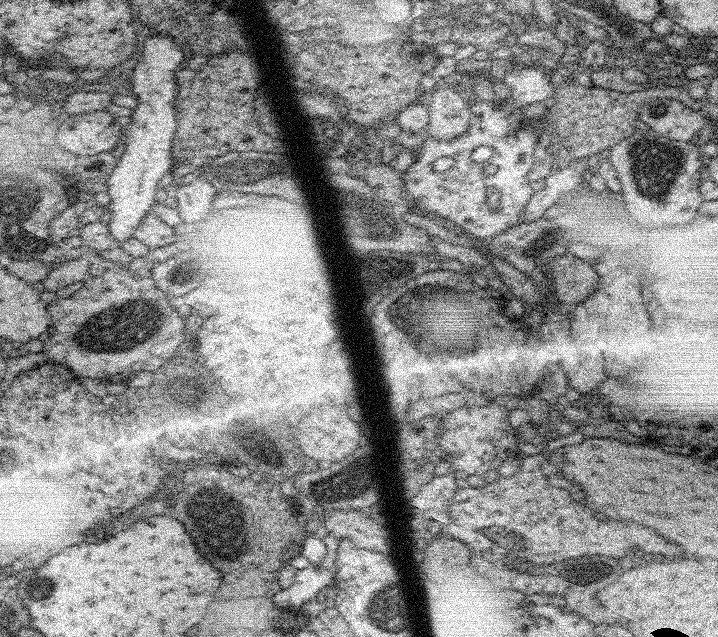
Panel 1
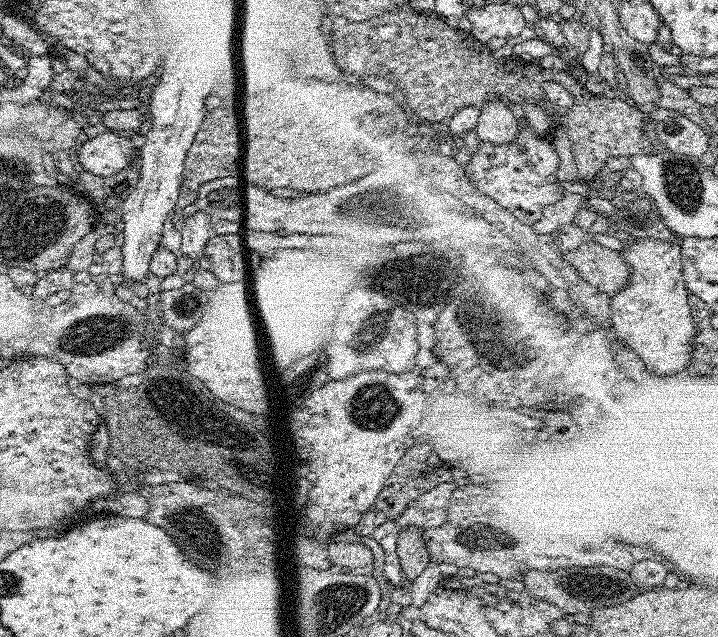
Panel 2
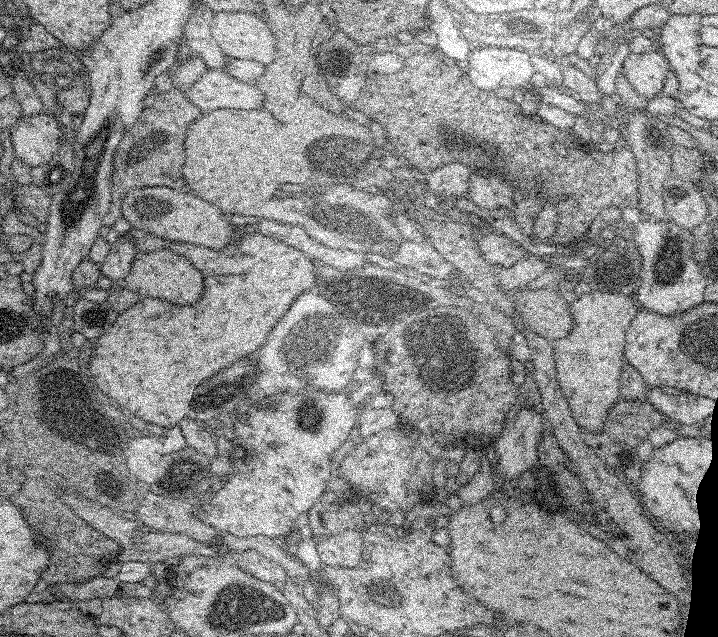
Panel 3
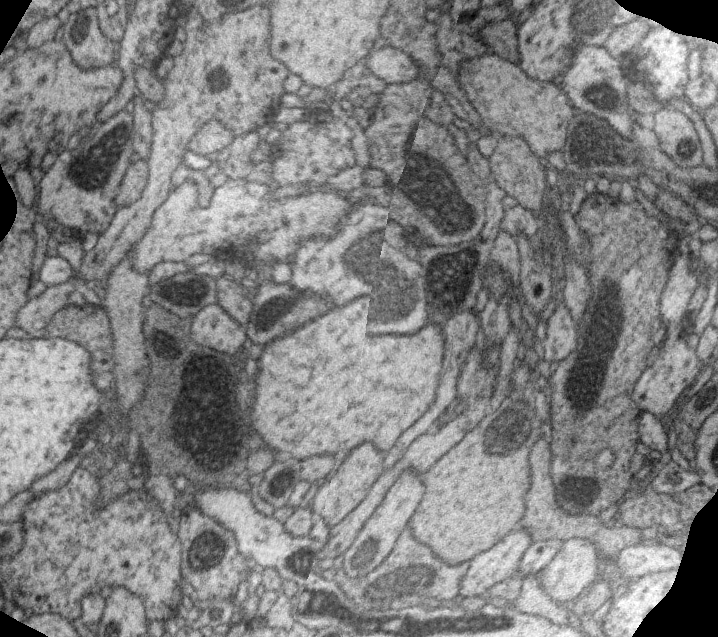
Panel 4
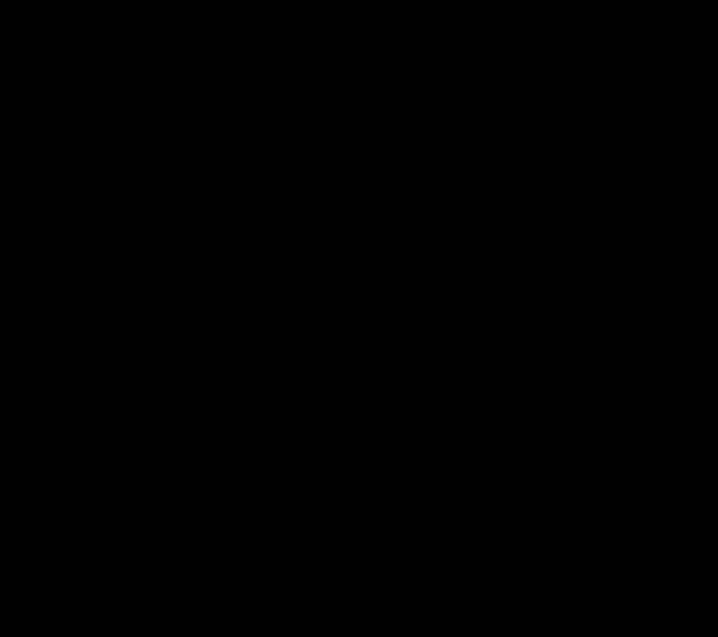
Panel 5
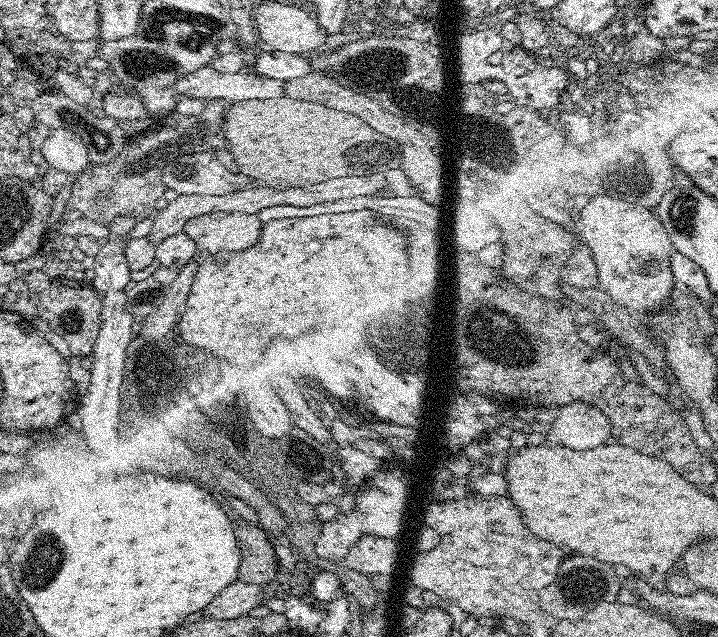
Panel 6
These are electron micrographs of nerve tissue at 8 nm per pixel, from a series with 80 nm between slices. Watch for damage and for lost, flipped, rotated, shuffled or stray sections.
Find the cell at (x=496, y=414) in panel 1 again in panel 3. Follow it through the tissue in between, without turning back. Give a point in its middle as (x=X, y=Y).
(x=386, y=470)

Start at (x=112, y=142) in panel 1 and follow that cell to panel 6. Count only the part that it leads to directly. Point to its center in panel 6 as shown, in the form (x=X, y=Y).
(x=66, y=151)

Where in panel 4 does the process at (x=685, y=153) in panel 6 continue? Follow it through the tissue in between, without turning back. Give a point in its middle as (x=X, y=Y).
(x=660, y=60)

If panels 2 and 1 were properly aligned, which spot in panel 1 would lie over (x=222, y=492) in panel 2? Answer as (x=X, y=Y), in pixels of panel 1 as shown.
(x=241, y=477)

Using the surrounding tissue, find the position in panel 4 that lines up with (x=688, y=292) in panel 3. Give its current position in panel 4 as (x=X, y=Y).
(x=607, y=68)

